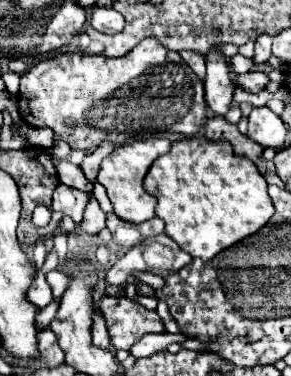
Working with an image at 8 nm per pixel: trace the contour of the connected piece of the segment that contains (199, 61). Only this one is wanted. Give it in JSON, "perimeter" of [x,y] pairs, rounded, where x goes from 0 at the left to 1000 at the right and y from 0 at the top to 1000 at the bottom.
{"perimeter":[[[622,138],[622,154],[656,176],[656,186],[698,213],[704,202],[704,154],[684,149],[677,138]]]}

